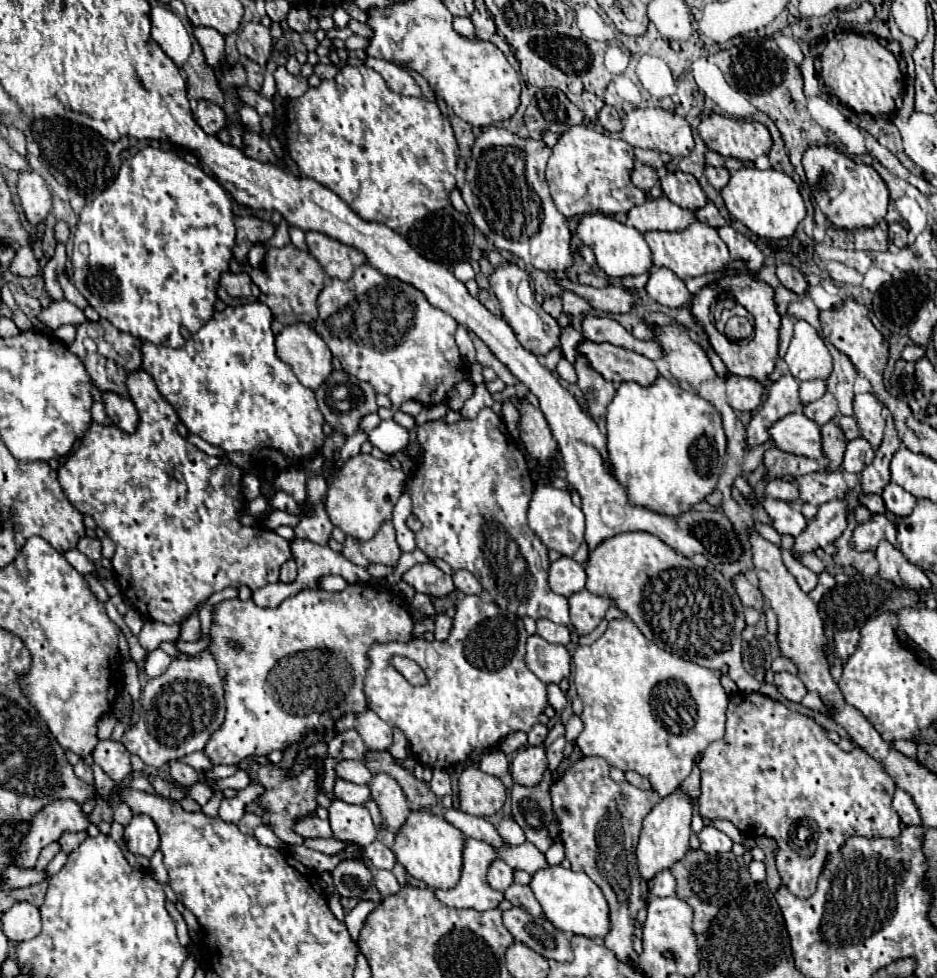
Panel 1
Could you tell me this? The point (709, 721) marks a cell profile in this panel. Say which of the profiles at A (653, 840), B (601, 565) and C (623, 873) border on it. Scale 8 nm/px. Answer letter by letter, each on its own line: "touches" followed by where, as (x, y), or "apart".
A: touches (669, 794)
B: touches (664, 649)
C: touches (599, 757)

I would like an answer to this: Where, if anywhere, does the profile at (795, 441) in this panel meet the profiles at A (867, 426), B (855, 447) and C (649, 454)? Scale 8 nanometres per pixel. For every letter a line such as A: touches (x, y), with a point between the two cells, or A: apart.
A: apart
B: apart
C: apart

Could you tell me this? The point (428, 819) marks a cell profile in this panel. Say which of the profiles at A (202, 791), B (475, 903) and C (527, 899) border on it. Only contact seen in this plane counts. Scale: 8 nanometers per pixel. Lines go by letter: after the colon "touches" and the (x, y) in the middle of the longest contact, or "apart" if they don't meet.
A: apart
B: touches (460, 871)
C: apart

